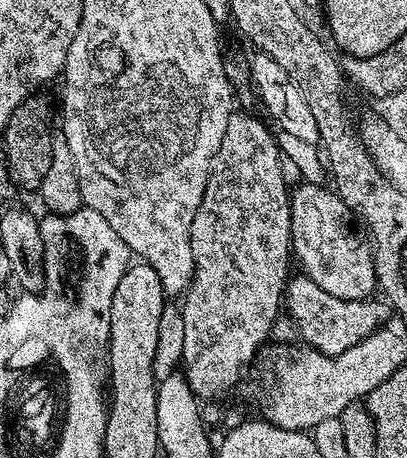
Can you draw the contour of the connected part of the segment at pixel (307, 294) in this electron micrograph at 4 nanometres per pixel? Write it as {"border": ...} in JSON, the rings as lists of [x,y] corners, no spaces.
{"border":[[[303,274],[293,275],[286,284],[286,308],[292,311],[296,319],[296,328],[304,336],[312,336],[311,347],[320,349],[322,354],[337,356],[342,350],[348,350],[379,328],[389,319],[390,312],[383,303],[375,304],[375,299],[343,300],[326,294],[322,286]]]}

